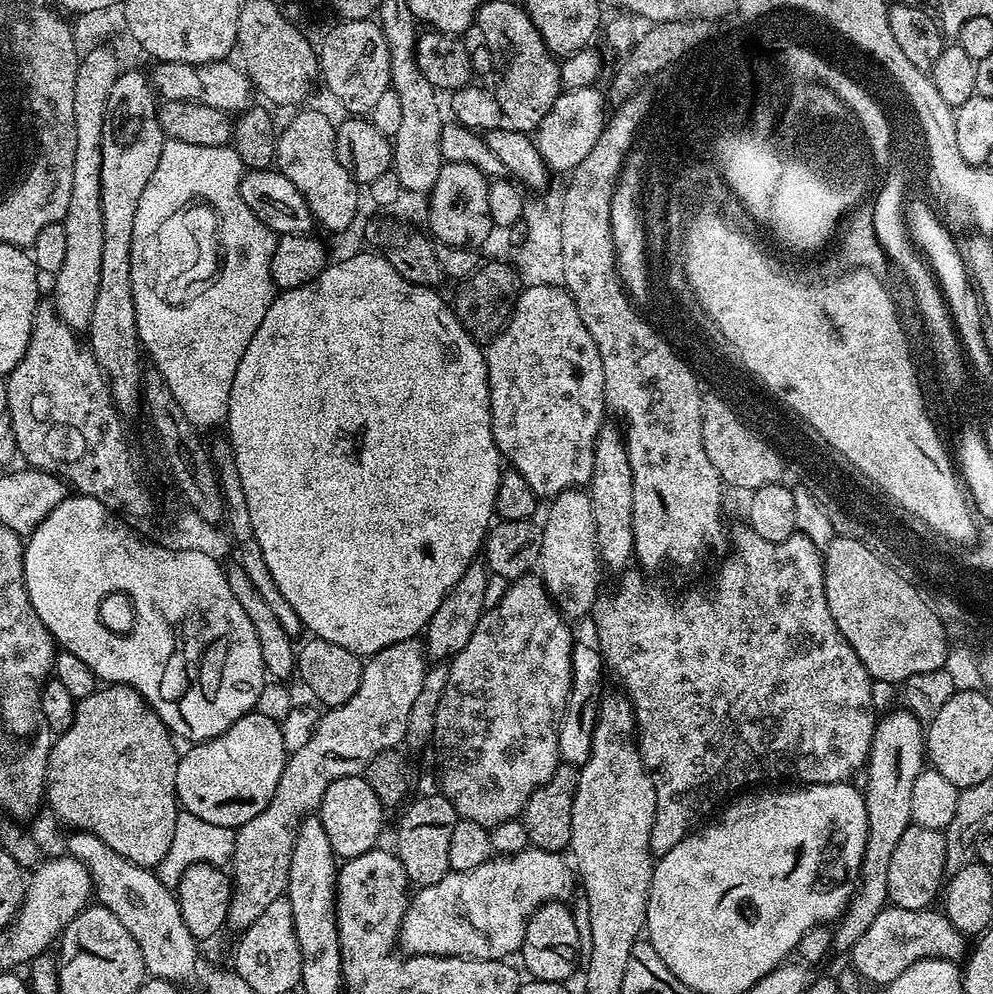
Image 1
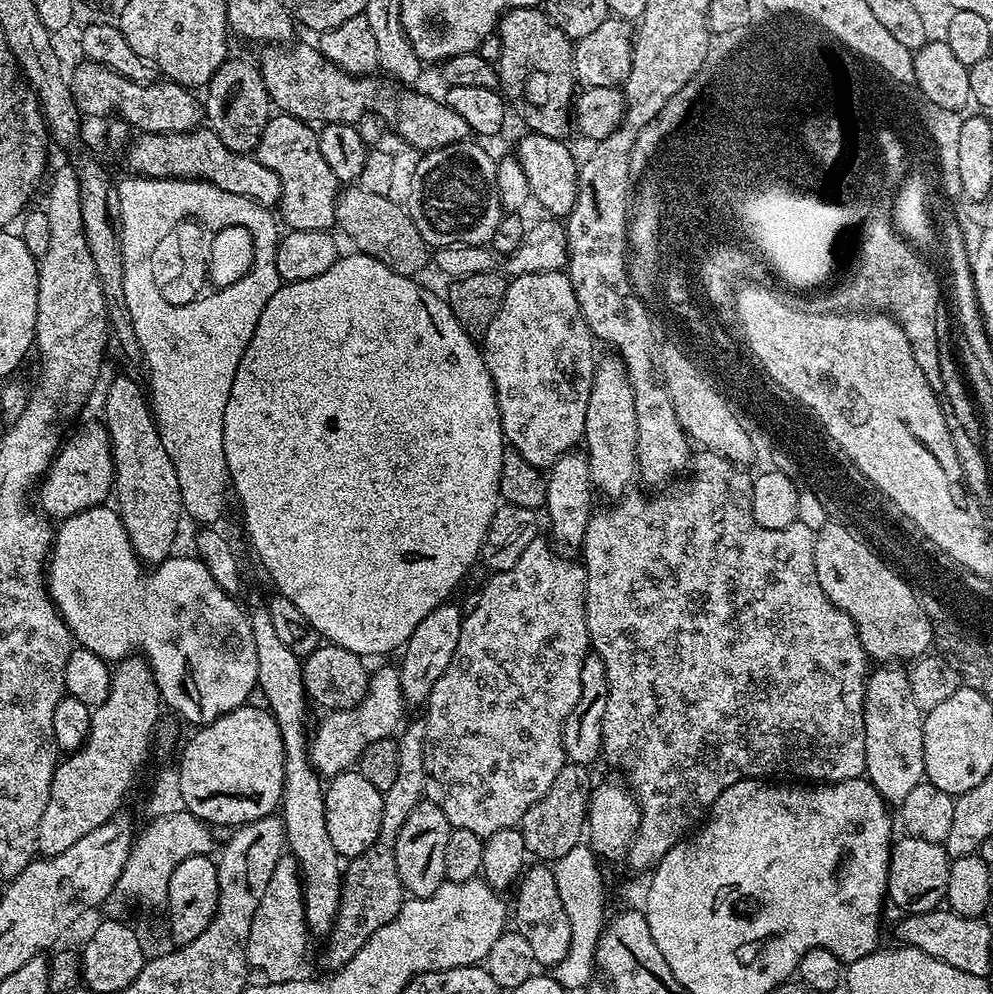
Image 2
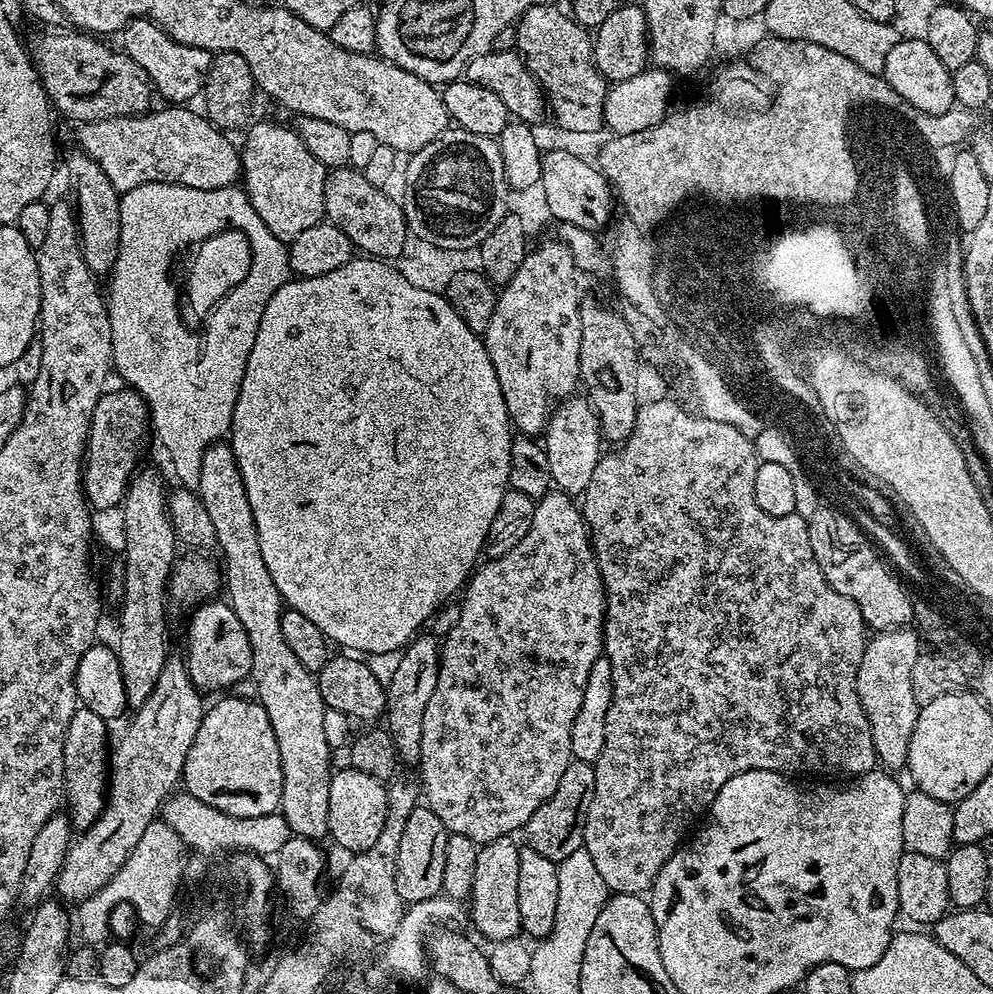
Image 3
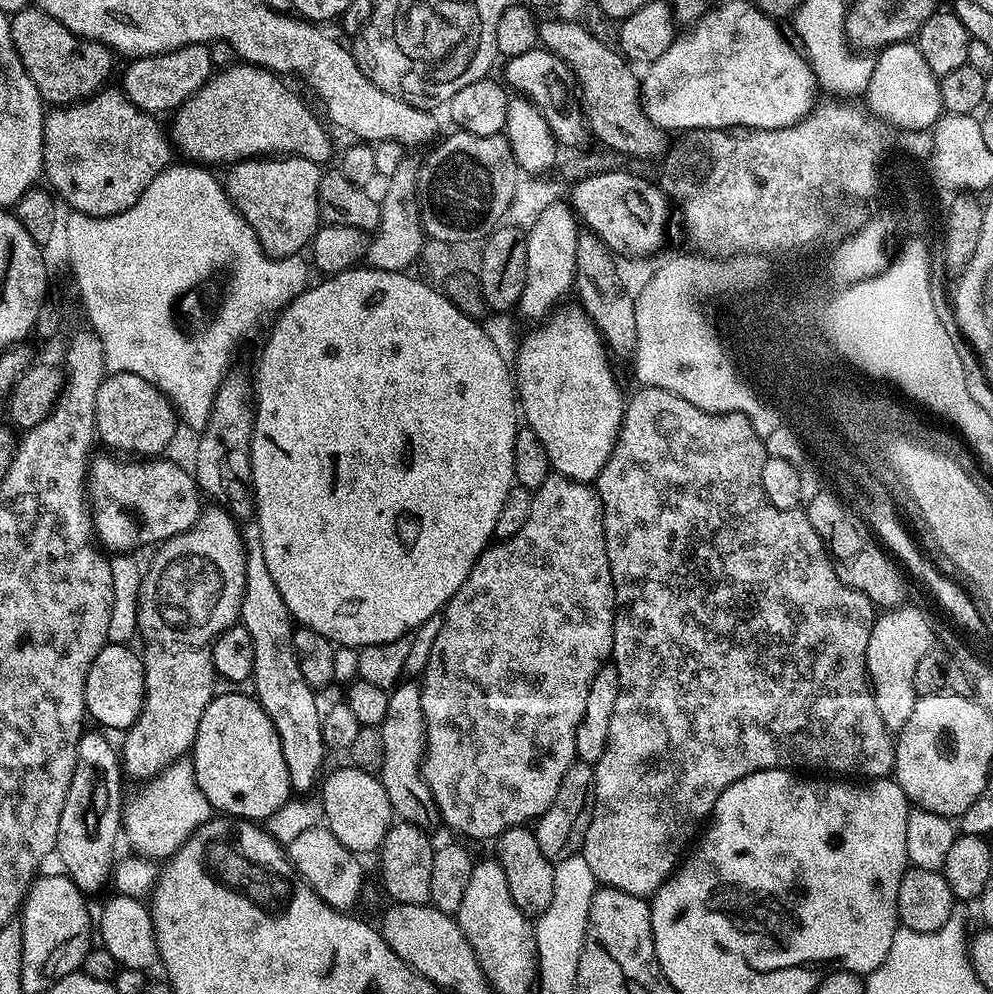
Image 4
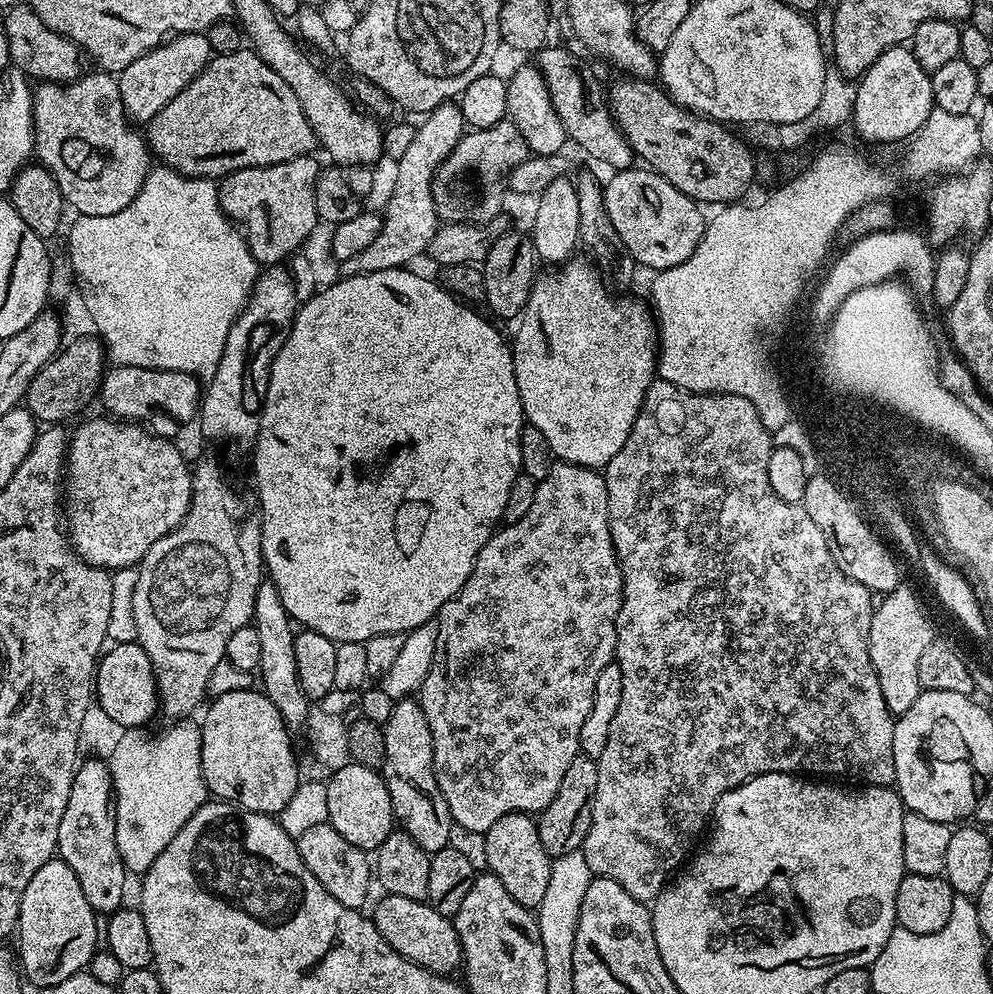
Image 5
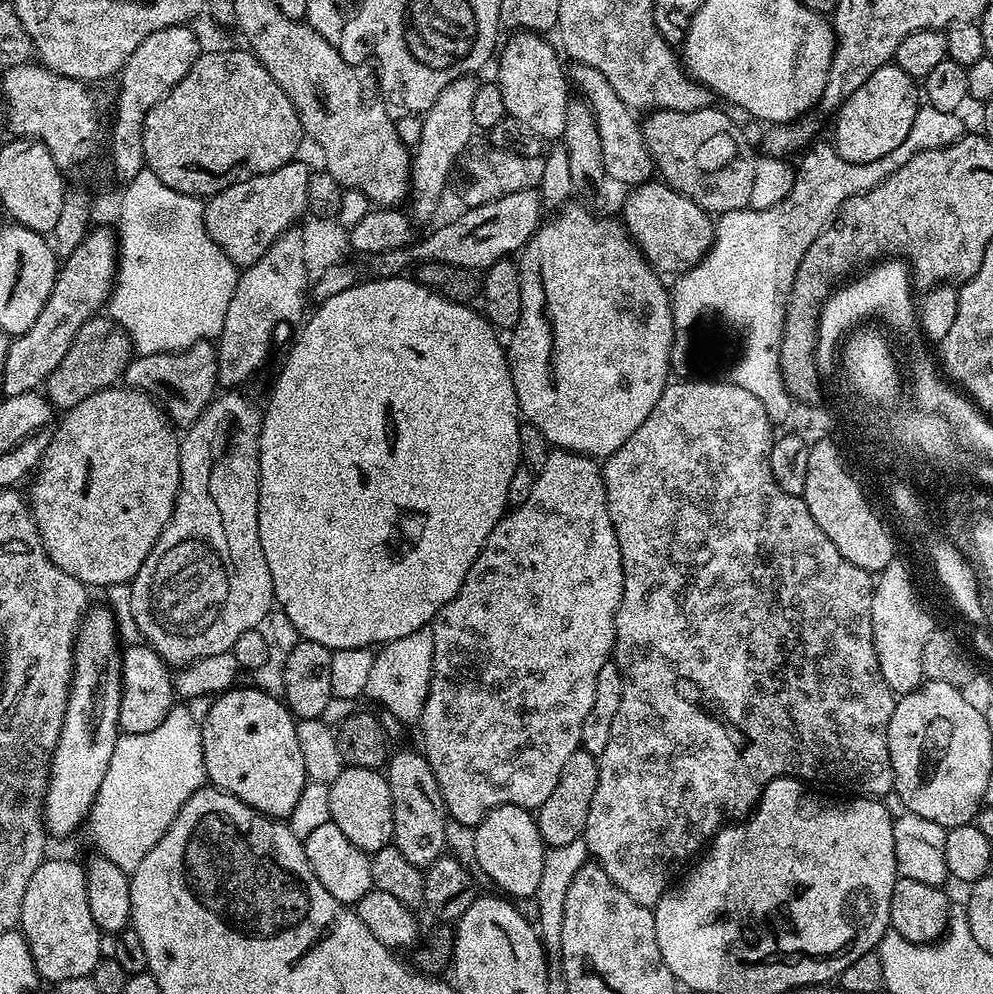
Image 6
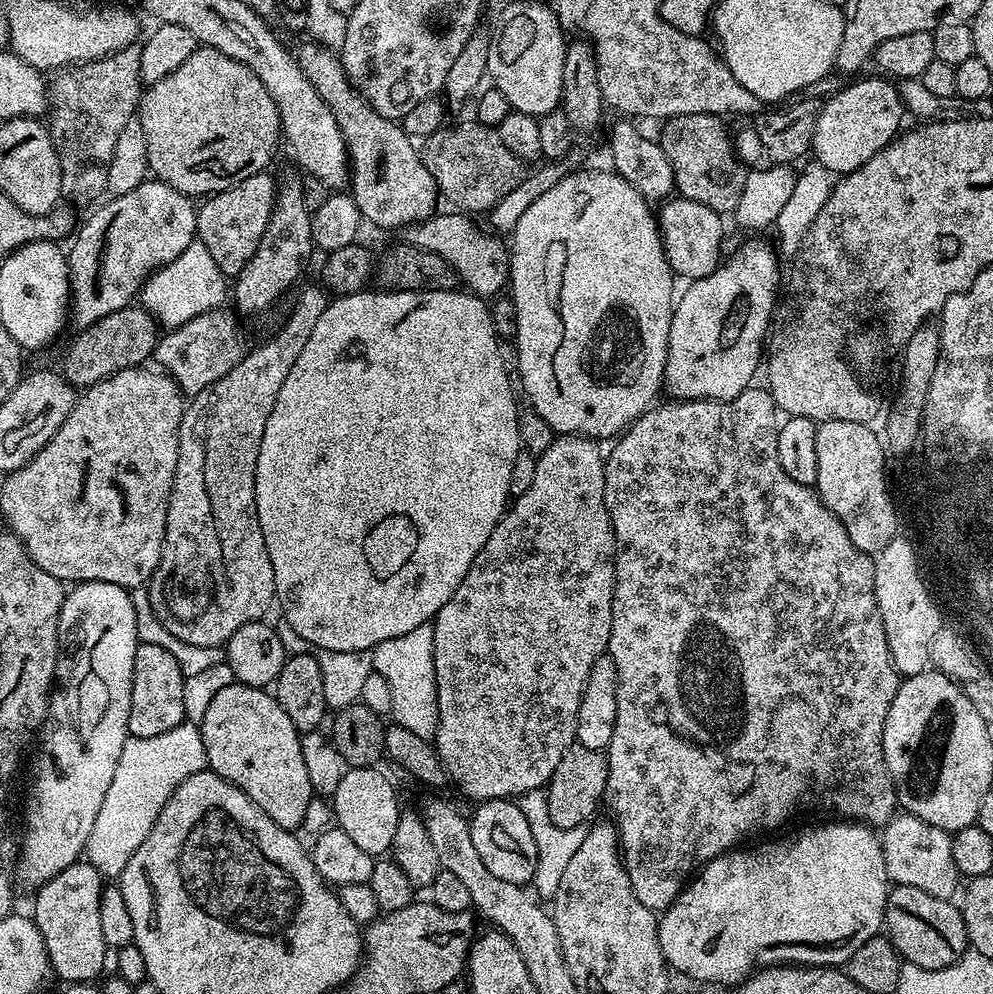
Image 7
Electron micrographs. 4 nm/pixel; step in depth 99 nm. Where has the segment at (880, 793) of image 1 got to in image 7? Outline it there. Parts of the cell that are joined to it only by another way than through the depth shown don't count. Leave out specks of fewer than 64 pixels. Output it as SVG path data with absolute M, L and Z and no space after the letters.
M890 542L881 552L875 553L874 559L874 590L878 610L882 614L882 626L886 630L886 642L890 646L890 658L901 677L916 676L930 664L925 657L925 645L933 632L936 632L935 608L928 603L920 587L908 544Z

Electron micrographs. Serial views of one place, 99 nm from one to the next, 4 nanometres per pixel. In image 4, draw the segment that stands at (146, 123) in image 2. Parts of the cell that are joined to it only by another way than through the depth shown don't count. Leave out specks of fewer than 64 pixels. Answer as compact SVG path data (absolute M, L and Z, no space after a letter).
M27 6L20 12L11 13L8 21L10 26L10 38L14 42L14 50L34 86L40 92L40 99L52 106L67 106L87 101L89 97L96 95L105 87L104 84L112 76L112 59L114 53L111 48L101 44L99 40L86 40L82 36L75 36L62 22L50 18L42 9L35 6Z

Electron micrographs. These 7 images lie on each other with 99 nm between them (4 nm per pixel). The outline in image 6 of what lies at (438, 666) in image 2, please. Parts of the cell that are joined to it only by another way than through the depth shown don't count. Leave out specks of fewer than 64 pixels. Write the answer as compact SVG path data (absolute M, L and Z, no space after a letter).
M423 751L396 752L389 755L386 775L390 786L390 802L394 814L394 830L392 843L402 850L414 866L422 870L429 864L445 855L448 844L448 824L450 817L444 806L444 795L434 778L434 770Z

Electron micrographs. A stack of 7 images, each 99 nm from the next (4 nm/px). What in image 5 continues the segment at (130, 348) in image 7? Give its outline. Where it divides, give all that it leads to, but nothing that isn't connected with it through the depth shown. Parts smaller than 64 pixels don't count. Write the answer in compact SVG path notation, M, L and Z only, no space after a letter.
M95 335L80 336L63 345L53 360L30 382L26 407L44 426L56 426L68 420L83 404L88 404L99 393L100 382L106 371L106 349Z

